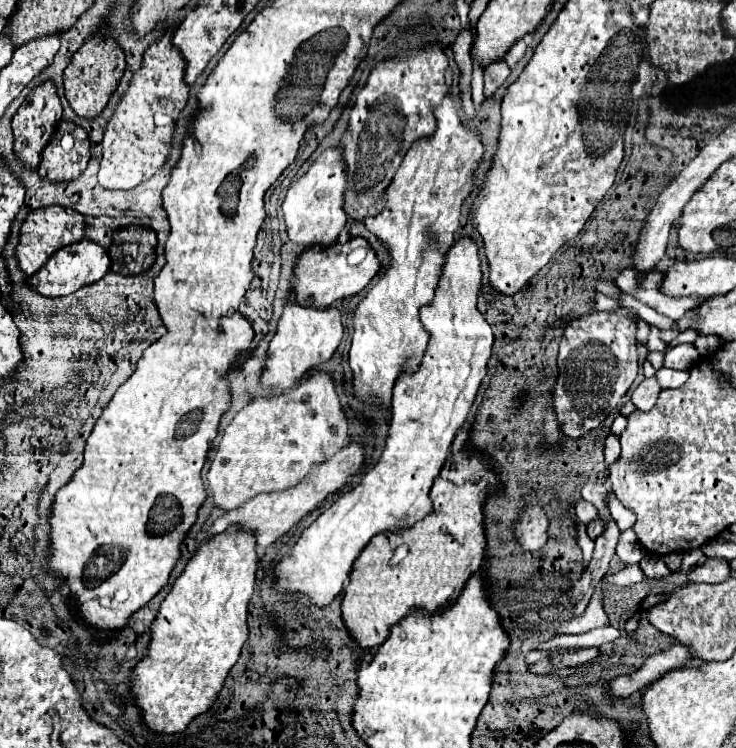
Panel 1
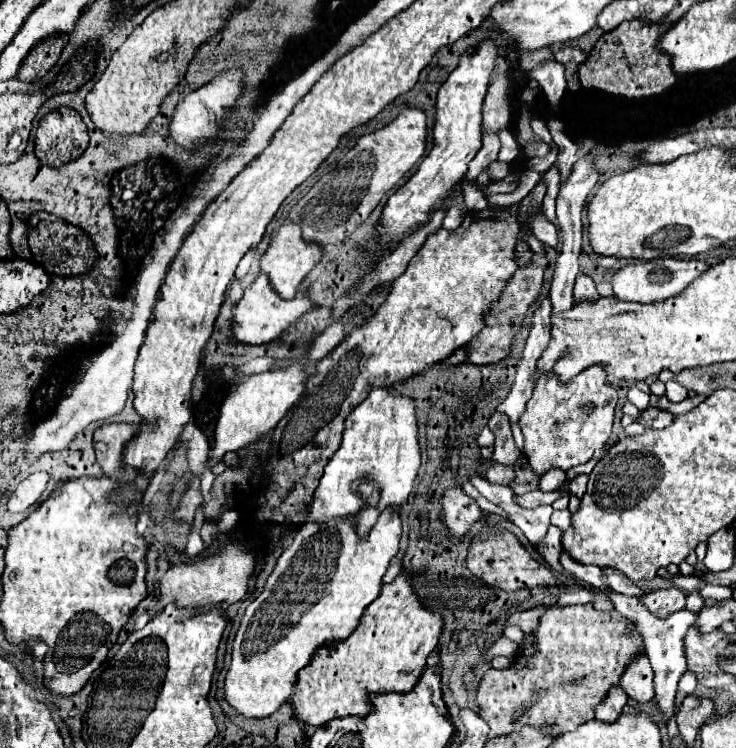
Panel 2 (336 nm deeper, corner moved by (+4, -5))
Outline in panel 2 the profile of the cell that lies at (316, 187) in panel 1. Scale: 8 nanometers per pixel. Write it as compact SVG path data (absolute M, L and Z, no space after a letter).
M285 222L273 234L267 250L263 252L263 256L259 260L259 268L263 274L269 276L269 282L275 288L275 292L283 300L291 300L295 296L301 280L313 270L313 266L319 262L319 258L321 258L321 248L317 244L305 244L301 238L301 228L293 222Z

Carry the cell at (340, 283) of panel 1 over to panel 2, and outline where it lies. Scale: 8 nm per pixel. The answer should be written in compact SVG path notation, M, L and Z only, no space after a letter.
M259 274L257 280L245 290L243 298L235 304L233 318L231 318L231 332L237 342L267 344L267 342L275 340L289 324L293 324L295 320L299 320L303 314L307 314L313 308L313 304L305 296L305 292L299 292L293 300L281 300L275 294L275 290L271 288L271 284L267 284L267 282L269 282L267 276Z

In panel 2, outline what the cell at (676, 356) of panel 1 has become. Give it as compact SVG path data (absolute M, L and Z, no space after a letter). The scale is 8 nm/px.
M669 380L665 396L669 398L669 402L677 404L677 402L683 402L683 400L687 398L687 390L685 390L685 388L683 388L679 382L675 382L675 380Z

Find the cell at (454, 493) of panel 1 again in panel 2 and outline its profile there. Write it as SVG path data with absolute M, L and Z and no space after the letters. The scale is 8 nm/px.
M401 572L391 584L385 584L381 594L377 596L377 600L367 606L357 628L353 630L353 634L347 640L333 644L329 648L321 648L315 654L313 662L307 668L303 668L303 672L299 672L297 690L291 696L291 708L293 708L295 718L299 722L303 722L307 726L315 726L315 728L325 726L327 722L331 722L335 718L343 718L343 716L361 716L363 718L371 712L371 704L369 704L371 694L411 690L419 682L419 678L427 666L427 658L439 642L441 628L443 628L443 620L437 614L423 610L419 598L411 590L411 576L407 576L407 572Z

